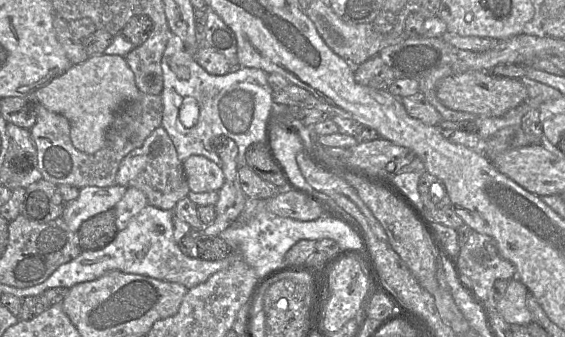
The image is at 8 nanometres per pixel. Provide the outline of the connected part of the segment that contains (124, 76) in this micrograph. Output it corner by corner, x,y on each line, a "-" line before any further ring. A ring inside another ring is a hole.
107,54
91,56
83,63
72,65
65,73
35,91
41,106
69,120
72,144
86,154
94,154
103,147
116,111
141,94
125,57

